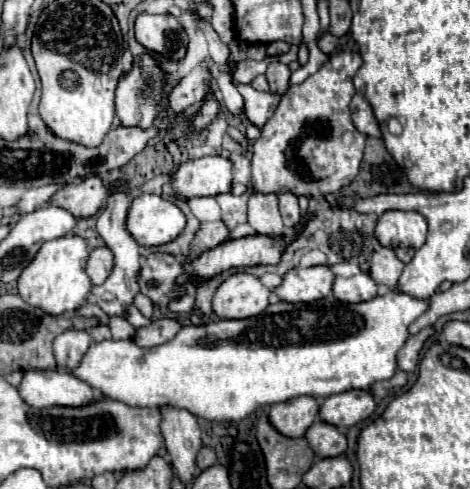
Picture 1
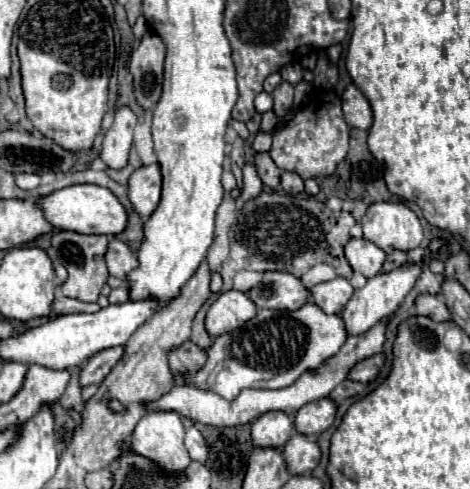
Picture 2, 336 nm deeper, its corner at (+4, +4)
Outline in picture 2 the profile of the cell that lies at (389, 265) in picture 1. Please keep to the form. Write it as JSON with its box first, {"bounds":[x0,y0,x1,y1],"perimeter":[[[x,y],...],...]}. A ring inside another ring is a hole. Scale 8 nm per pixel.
{"bounds":[344,239,386,279],"perimeter":[[[350,239],[344,251],[352,269],[362,273],[366,279],[378,275],[386,261],[386,253],[366,239]]]}

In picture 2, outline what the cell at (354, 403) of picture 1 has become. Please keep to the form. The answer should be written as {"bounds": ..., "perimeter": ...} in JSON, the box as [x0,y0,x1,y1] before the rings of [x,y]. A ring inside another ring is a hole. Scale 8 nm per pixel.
{"bounds":[294,397,336,435],"perimeter":[[[330,397],[316,399],[312,403],[306,403],[294,417],[294,425],[298,433],[304,435],[318,435],[332,427],[336,419],[336,403]]]}

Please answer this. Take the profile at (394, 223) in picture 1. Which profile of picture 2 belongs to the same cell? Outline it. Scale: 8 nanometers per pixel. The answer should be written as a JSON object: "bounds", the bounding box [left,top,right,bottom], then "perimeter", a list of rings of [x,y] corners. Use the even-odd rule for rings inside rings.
{"bounds":[360,203,424,251],"perimeter":[[[372,203],[360,223],[364,229],[364,239],[384,251],[416,249],[424,237],[416,213],[404,203]]]}

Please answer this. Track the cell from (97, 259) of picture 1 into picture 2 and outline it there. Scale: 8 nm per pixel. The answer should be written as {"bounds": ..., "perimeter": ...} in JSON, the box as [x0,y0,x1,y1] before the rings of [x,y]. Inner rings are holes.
{"bounds":[52,231,110,303],"perimeter":[[[58,231],[52,235],[52,247],[58,251],[62,265],[68,269],[68,281],[62,285],[64,297],[96,303],[100,289],[106,285],[110,273],[106,267],[108,237],[106,235],[82,235],[74,231]]]}

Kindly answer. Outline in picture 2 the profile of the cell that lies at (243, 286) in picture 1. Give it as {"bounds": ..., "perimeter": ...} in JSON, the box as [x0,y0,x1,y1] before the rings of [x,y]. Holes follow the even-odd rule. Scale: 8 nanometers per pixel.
{"bounds":[206,289,256,335],"perimeter":[[[236,289],[222,293],[206,313],[206,329],[210,335],[220,335],[244,325],[256,315],[254,301]]]}

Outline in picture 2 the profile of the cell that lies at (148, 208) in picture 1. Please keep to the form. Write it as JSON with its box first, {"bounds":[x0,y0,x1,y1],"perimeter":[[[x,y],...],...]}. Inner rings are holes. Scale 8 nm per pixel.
{"bounds":[40,185,128,235],"perimeter":[[[70,185],[60,191],[54,191],[44,197],[40,203],[44,215],[56,229],[76,231],[76,233],[92,233],[92,235],[118,235],[128,225],[128,213],[118,197],[100,185]]]}

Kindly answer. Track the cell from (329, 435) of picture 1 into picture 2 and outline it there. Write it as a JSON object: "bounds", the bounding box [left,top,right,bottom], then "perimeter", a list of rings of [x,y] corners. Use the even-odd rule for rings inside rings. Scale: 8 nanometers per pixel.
{"bounds":[284,433,322,473],"perimeter":[[[294,433],[290,441],[284,445],[284,459],[288,461],[290,473],[310,473],[322,459],[320,447],[314,437]]]}

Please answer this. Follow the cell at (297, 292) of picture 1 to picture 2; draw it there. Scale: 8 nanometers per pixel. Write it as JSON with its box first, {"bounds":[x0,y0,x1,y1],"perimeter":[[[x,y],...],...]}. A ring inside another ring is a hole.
{"bounds":[248,271,310,311],"perimeter":[[[266,271],[262,283],[248,291],[248,297],[260,309],[296,311],[310,299],[310,289],[306,289],[302,281],[292,273]]]}

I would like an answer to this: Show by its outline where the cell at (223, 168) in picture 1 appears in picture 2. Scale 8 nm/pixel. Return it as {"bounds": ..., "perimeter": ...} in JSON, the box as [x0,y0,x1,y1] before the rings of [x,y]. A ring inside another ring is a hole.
{"bounds":[128,165,162,219],"perimeter":[[[146,165],[136,169],[128,181],[128,197],[142,219],[148,219],[160,203],[162,173],[160,165]]]}

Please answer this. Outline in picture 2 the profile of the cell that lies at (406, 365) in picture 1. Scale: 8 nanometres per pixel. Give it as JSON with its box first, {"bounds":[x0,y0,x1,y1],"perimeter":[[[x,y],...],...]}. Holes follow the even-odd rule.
{"bounds":[348,353,384,383],"perimeter":[[[378,353],[378,355],[372,355],[364,361],[360,361],[356,365],[356,369],[352,369],[352,373],[348,375],[348,379],[354,379],[354,381],[362,381],[362,383],[370,383],[378,377],[382,365],[384,365],[384,353]]]}

